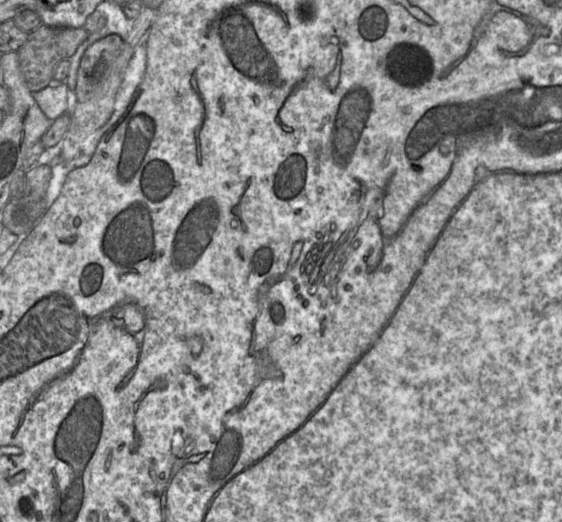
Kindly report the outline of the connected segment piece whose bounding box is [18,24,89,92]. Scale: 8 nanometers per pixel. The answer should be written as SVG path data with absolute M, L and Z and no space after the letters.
M44 24L29 33L27 41L18 50L18 57L21 72L30 91L37 92L49 86L57 64L72 57L88 36L89 32L84 27L51 27Z

